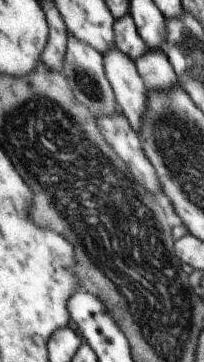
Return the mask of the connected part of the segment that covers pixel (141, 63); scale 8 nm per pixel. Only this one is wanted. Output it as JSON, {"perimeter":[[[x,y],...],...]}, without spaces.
{"perimeter":[[[147,49],[144,55],[133,62],[147,91],[169,93],[168,89],[177,84],[176,74],[162,50]]]}

